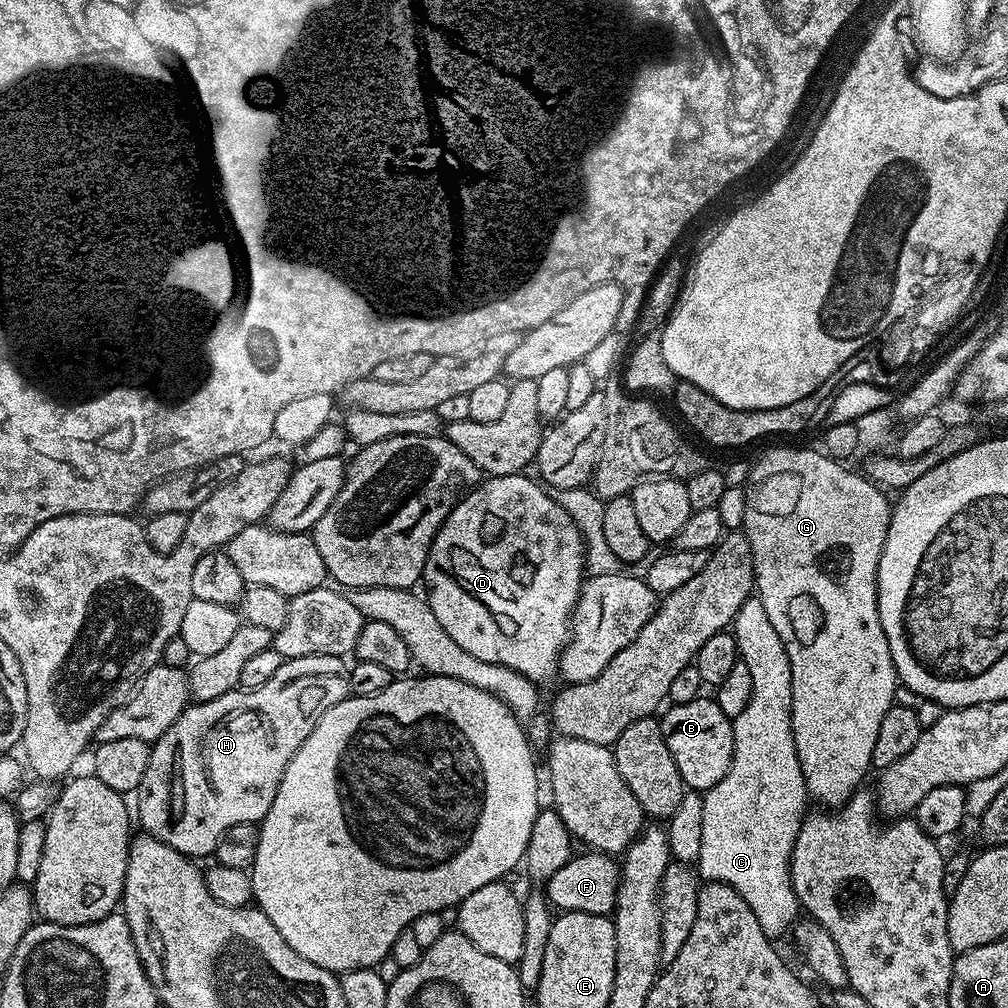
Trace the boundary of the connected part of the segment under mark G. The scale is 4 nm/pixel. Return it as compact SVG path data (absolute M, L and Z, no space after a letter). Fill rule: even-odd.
M772 448L760 461L751 465L751 472L746 483L746 518L742 529L750 542L750 554L754 562L755 595L760 597L762 610L766 610L766 618L770 618L770 626L778 630L778 638L782 638L782 646L786 646L786 654L790 658L790 682L792 683L792 733L794 734L794 750L798 750L798 762L802 766L804 781L808 787L808 795L817 805L829 809L840 805L856 793L861 787L864 775L872 768L874 741L878 739L878 730L882 727L882 718L886 718L886 710L897 703L896 688L898 677L894 658L890 658L890 642L886 642L886 630L882 630L882 622L878 618L878 562L882 554L882 546L886 542L886 534L890 526L893 505L883 491L877 488L867 476L859 471L851 472L839 460L833 460L823 451L811 452L808 448Z

